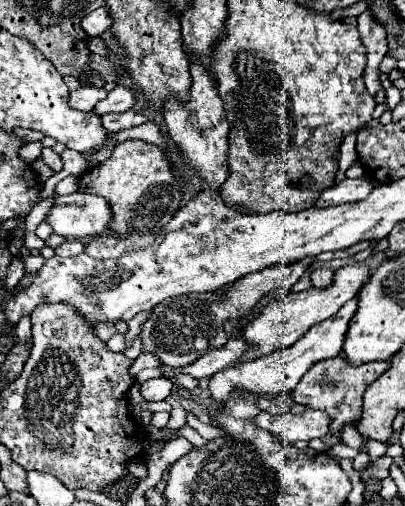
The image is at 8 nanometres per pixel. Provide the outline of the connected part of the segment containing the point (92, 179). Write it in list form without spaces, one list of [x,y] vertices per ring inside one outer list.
[[[125,140],[117,144],[105,162],[87,168],[79,176],[77,192],[103,196],[111,206],[111,226],[85,244],[85,254],[97,260],[119,258],[125,252],[151,246],[159,230],[163,230],[181,206],[181,190],[163,150],[143,140]]]

